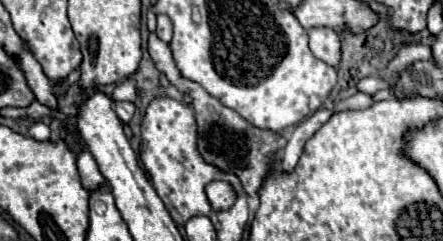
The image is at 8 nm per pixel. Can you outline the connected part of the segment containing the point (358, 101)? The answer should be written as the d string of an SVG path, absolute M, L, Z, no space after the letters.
M353 94L349 98L341 98L337 104L335 104L335 110L341 112L341 110L361 110L361 108L369 108L373 104L373 96L371 94Z

